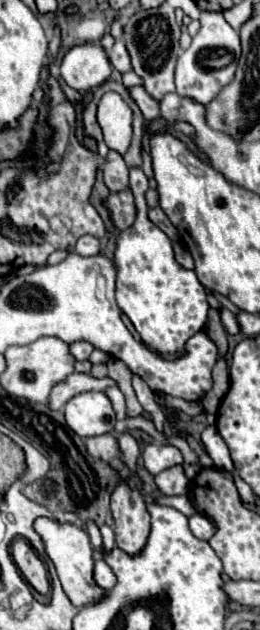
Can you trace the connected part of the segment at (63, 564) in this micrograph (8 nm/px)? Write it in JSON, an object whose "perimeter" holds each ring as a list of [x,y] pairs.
{"perimeter":[[[44,517],[36,519],[34,529],[42,537],[42,541],[46,545],[46,553],[52,559],[52,563],[58,571],[58,577],[62,581],[64,593],[68,595],[72,605],[84,607],[84,605],[90,605],[92,601],[100,601],[100,597],[104,597],[106,591],[100,589],[94,581],[94,559],[92,559],[92,545],[88,541],[88,533],[82,531],[78,525],[58,523],[58,521],[44,519]]]}

